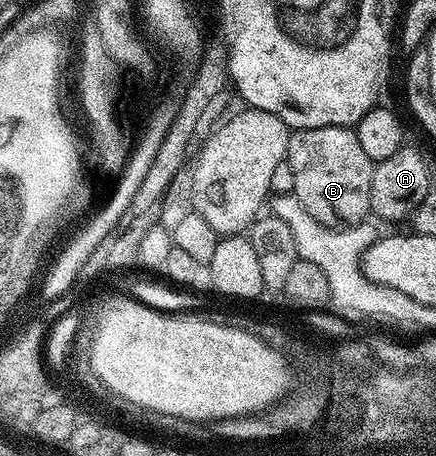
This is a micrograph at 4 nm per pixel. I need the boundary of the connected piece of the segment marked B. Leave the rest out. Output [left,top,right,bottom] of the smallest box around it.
[286,125,375,231]

